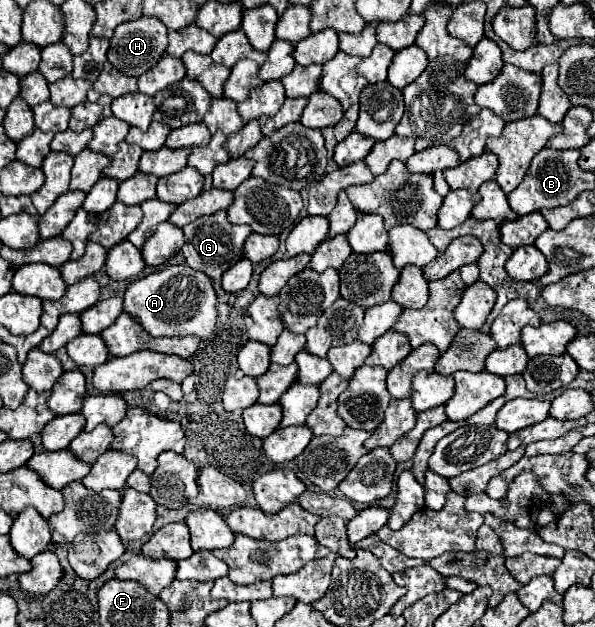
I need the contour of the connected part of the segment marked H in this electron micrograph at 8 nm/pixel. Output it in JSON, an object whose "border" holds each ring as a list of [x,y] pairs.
{"border":[[[143,16],[135,22],[125,22],[115,28],[115,36],[111,38],[107,58],[125,76],[141,76],[153,64],[157,64],[157,60],[165,54],[165,48],[167,48],[167,28],[157,18]]]}

